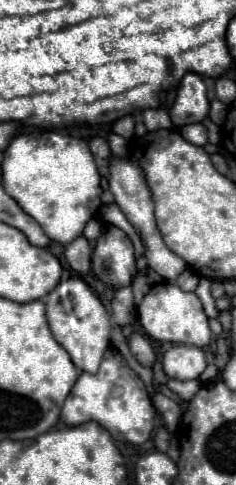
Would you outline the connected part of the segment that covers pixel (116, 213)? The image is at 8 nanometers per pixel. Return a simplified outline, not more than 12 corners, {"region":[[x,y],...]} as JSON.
{"region":[[113,203],[101,209],[105,223],[111,223],[127,233],[133,241],[137,257],[143,253],[141,239],[123,215]]}

